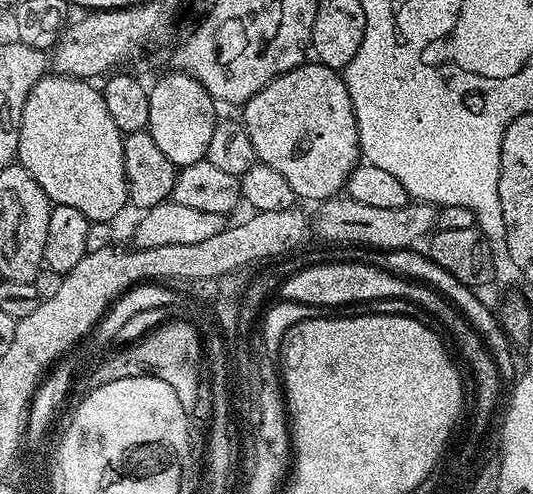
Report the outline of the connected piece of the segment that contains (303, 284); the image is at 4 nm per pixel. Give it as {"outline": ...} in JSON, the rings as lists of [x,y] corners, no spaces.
{"outline":[[[344,263],[313,264],[310,268],[298,267],[281,284],[279,289],[280,299],[294,300],[300,304],[315,304],[331,309],[336,309],[337,304],[347,306],[351,301],[360,300],[403,300],[418,309],[426,308],[453,335],[453,340],[457,343],[462,358],[469,363],[469,368],[473,371],[473,379],[471,380],[476,387],[477,408],[484,408],[485,418],[492,417],[495,410],[489,404],[492,404],[495,408],[498,407],[498,403],[493,400],[493,396],[496,396],[499,400],[502,399],[503,381],[497,372],[491,354],[485,348],[484,340],[471,327],[463,313],[445,296],[441,295],[436,288],[428,287],[424,283],[414,282],[408,278],[394,276],[392,272],[385,272],[381,268],[372,268],[369,264]]]}

